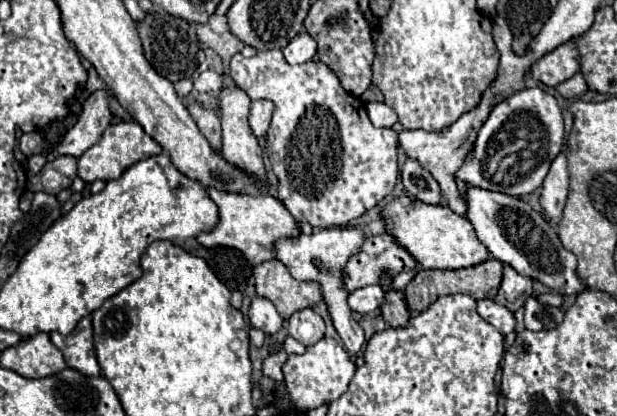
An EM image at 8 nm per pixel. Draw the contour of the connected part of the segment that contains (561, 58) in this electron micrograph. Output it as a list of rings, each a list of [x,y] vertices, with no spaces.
[[[573,41],[559,45],[551,53],[543,55],[531,67],[531,75],[549,87],[557,87],[579,71],[579,51]]]

